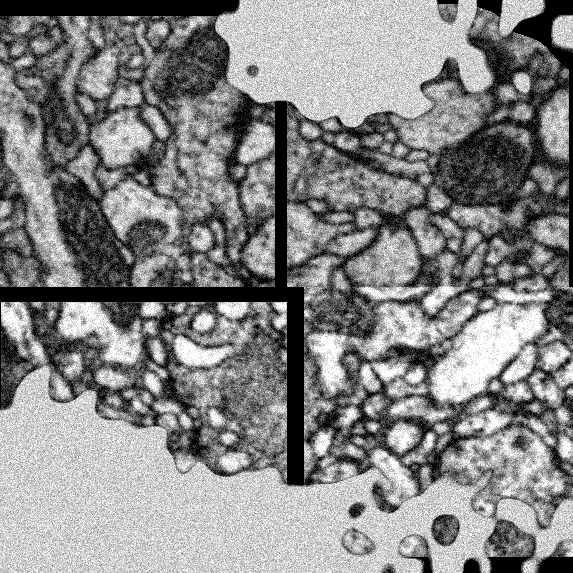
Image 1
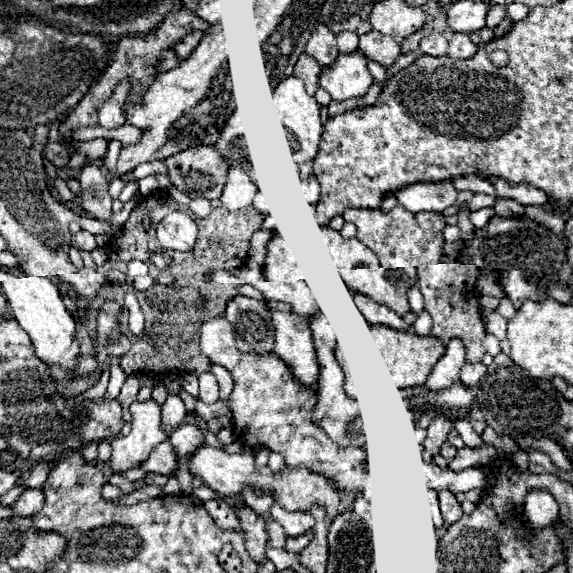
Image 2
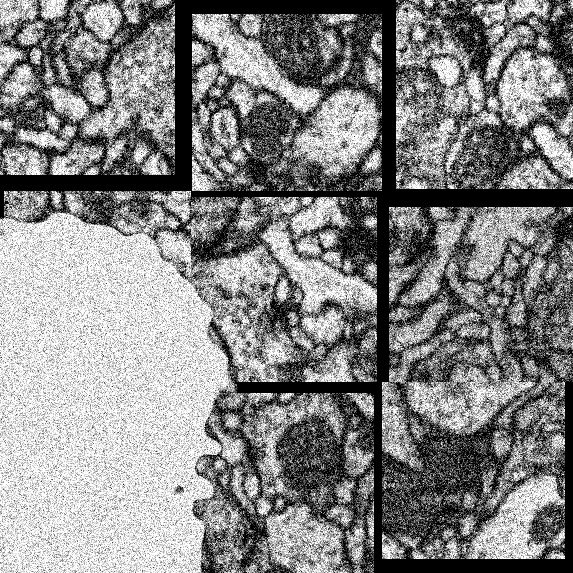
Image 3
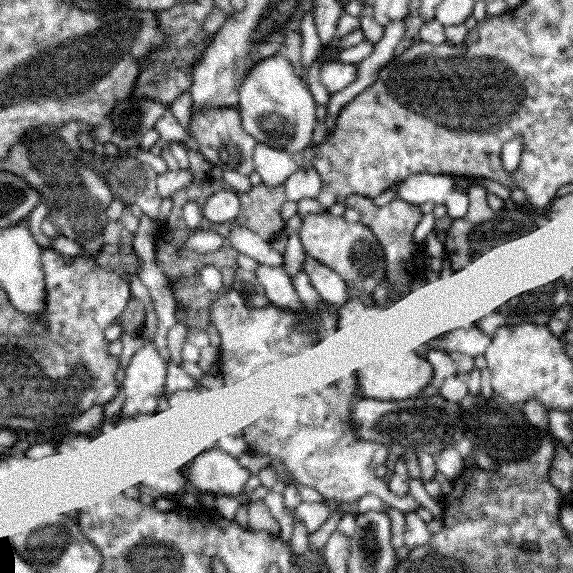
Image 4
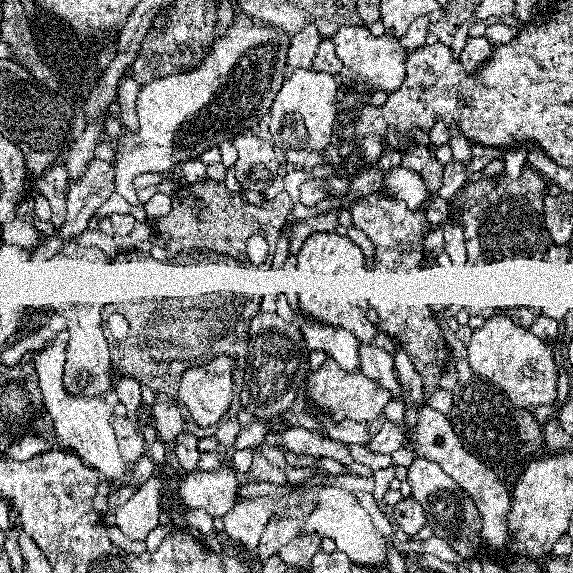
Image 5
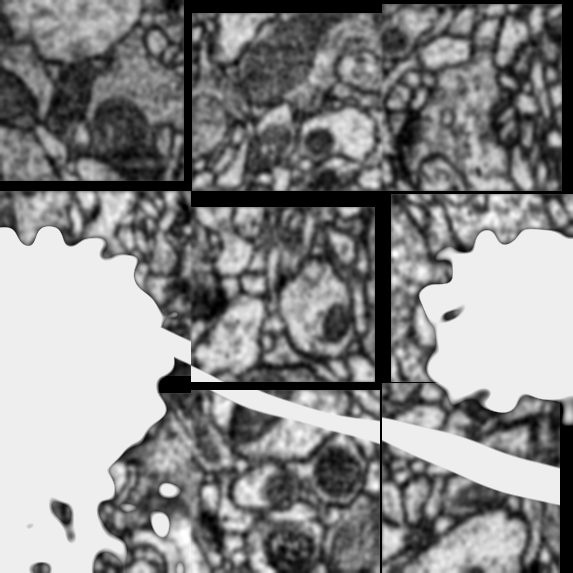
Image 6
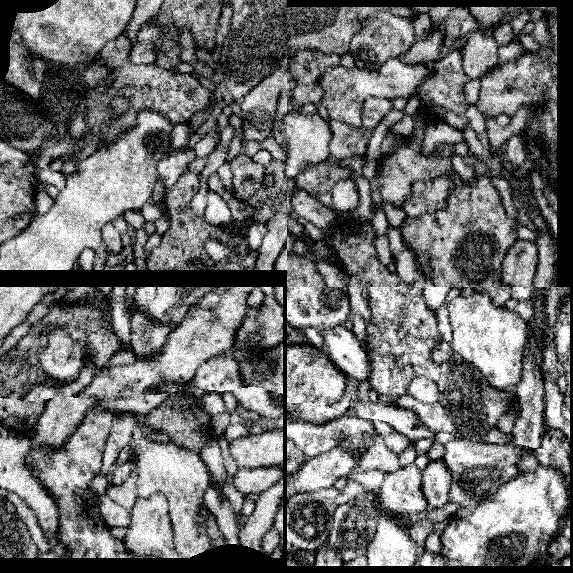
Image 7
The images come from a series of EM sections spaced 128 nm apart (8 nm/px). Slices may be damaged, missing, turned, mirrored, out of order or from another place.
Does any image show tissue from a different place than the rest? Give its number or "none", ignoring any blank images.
none

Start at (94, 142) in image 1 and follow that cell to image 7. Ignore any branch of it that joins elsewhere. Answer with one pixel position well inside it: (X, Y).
(346, 91)

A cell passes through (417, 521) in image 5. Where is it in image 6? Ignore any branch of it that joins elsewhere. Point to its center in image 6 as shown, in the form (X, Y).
(417, 491)

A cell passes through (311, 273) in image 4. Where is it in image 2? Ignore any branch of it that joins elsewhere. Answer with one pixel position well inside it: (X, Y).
(376, 314)

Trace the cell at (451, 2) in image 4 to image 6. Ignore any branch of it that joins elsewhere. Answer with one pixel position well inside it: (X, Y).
(515, 34)

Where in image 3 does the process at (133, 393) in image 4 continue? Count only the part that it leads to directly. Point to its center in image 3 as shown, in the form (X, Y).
(326, 330)

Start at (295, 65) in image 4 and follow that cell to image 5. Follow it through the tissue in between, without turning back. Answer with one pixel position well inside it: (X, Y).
(326, 60)

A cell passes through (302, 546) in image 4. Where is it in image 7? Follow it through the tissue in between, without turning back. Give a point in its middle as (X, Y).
(272, 540)

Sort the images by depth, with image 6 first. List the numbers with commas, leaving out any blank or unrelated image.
6, 7, 3, 5, 1, 2, 4

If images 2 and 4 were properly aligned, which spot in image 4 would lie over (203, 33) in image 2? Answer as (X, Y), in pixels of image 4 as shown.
(224, 4)

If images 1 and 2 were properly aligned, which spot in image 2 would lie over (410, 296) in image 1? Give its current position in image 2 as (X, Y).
(306, 401)

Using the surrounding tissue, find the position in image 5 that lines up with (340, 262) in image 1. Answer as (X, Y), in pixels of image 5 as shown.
(338, 342)

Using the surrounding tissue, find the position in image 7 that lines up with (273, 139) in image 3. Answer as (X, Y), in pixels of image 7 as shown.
(473, 501)

